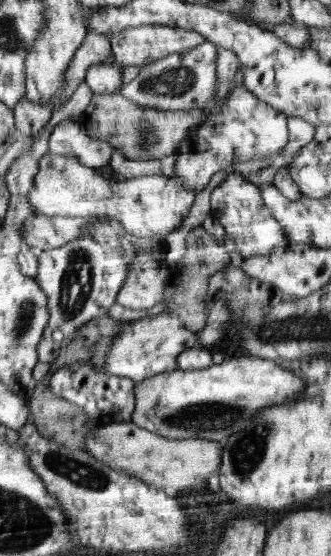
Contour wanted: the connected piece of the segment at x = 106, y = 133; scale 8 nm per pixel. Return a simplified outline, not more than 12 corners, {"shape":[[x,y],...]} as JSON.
{"shape":[[94,94],[86,131],[132,161],[176,155],[206,111]]}

